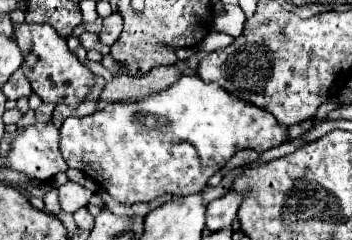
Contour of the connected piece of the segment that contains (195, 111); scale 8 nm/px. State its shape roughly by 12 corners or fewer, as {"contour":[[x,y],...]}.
{"contour":[[183,76],[61,126],[119,204],[189,196],[287,126]]}

